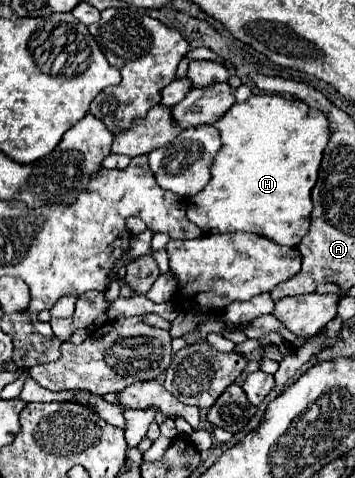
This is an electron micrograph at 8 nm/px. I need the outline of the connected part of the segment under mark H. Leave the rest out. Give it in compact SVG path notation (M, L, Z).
M260 94L250 96L242 104L234 104L214 126L220 132L222 146L210 166L210 182L204 186L202 192L188 200L188 218L198 224L204 234L242 230L266 236L272 242L284 246L296 246L310 230L310 190L316 184L322 152L326 148L326 142L330 140L326 116L296 98Z

